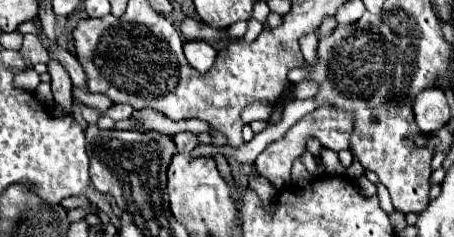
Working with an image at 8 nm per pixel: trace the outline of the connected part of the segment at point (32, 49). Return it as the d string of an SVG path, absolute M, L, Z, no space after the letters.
M25 34L25 39L23 39L23 47L19 49L31 63L47 63L47 49L43 47L41 39L35 34Z

